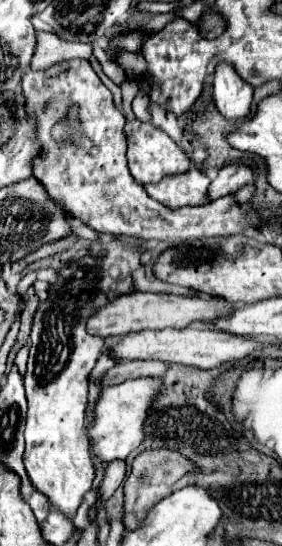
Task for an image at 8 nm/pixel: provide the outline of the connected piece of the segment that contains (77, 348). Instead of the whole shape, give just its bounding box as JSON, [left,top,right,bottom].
[24,239,140,519]

